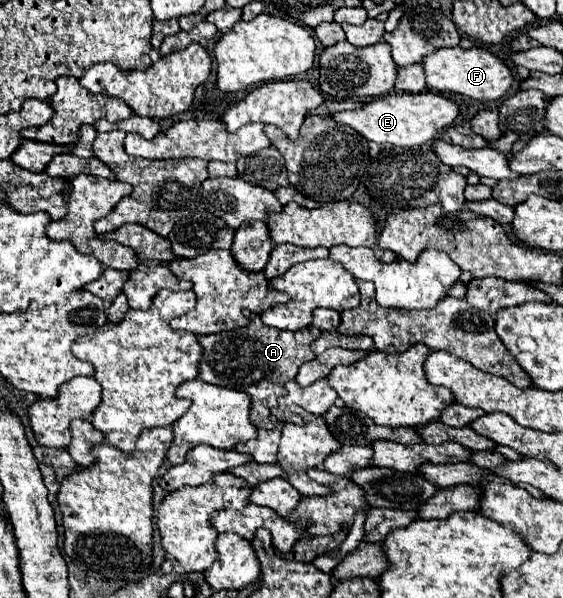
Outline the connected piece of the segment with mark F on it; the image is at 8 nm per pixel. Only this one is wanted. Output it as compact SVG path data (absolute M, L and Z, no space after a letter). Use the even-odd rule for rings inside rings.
M451 47L451 49L439 49L433 51L423 59L423 67L427 71L427 87L439 93L459 93L465 97L471 97L475 101L493 101L509 93L509 89L515 83L513 69L493 55L491 51L483 47L471 47L471 49L461 49L461 47Z

